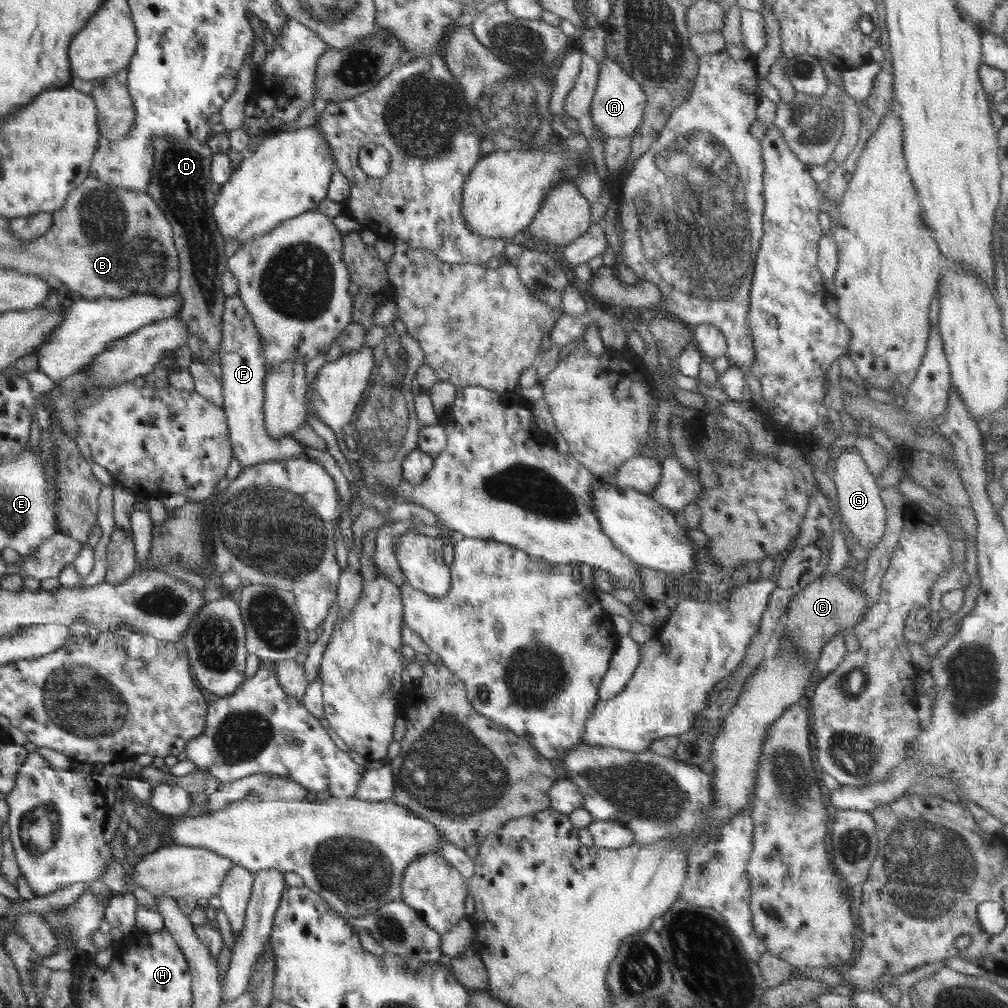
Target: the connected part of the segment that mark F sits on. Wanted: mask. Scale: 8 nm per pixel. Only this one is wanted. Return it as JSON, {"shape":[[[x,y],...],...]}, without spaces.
{"shape":[[[238,293],[225,297],[222,313],[222,340],[217,352],[222,364],[222,408],[228,423],[228,440],[233,456],[236,456],[240,466],[245,468],[268,461],[300,458],[309,459],[305,448],[298,440],[287,437],[274,440],[268,436],[264,428],[264,386],[265,386],[265,358],[263,344],[252,317],[246,310]]]}

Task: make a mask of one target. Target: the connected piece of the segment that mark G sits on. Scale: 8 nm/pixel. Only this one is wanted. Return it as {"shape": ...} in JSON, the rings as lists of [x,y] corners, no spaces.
{"shape":[[[845,448],[836,460],[836,472],[833,476],[838,495],[838,512],[841,520],[850,529],[856,543],[872,550],[880,542],[886,530],[886,507],[881,499],[881,489],[876,484],[876,478],[856,448]]]}

